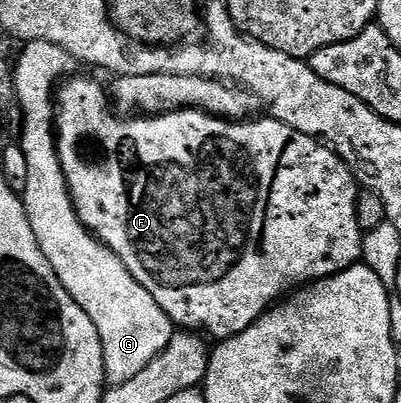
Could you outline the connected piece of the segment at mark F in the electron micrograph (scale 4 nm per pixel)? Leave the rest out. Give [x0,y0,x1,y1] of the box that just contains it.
[56,77,364,339]

